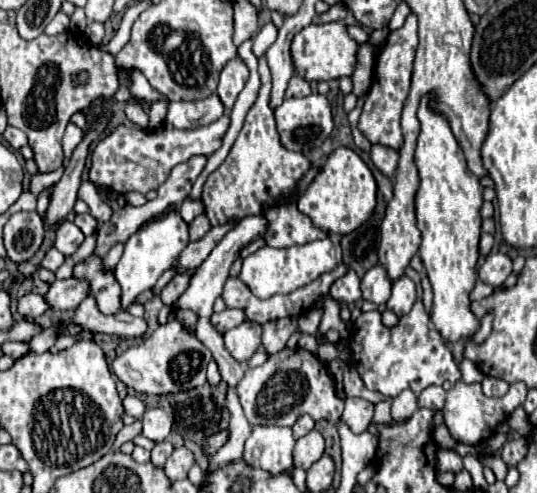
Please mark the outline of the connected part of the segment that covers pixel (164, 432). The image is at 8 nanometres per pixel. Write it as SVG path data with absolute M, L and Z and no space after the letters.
M151 408L143 416L143 436L163 442L172 430L174 418L172 414L166 413L161 408Z

